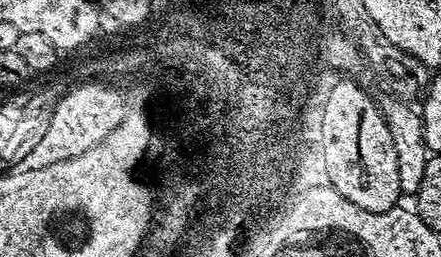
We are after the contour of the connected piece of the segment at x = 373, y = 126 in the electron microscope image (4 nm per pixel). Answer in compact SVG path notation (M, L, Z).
M354 79L335 88L331 95L330 104L327 104L325 127L325 155L326 164L330 169L333 186L349 202L361 206L365 210L384 212L396 207L400 203L401 193L397 182L397 150L393 150L393 138L389 138L389 126L385 126L385 118L380 105L375 104L362 92Z

